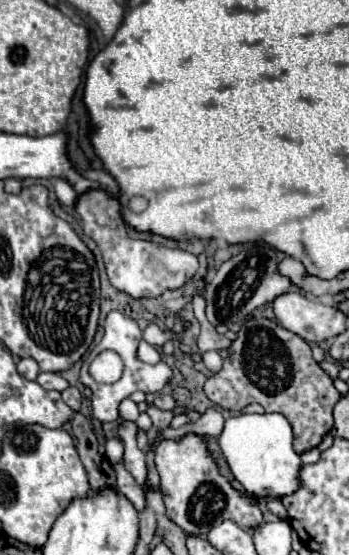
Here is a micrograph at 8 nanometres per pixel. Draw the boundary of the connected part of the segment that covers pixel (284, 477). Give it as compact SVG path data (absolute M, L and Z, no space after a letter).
M263 412L229 416L219 436L219 446L233 476L255 500L263 502L267 496L291 494L293 490L297 490L297 470L301 466L301 460L299 454L293 450L291 426L283 414Z

